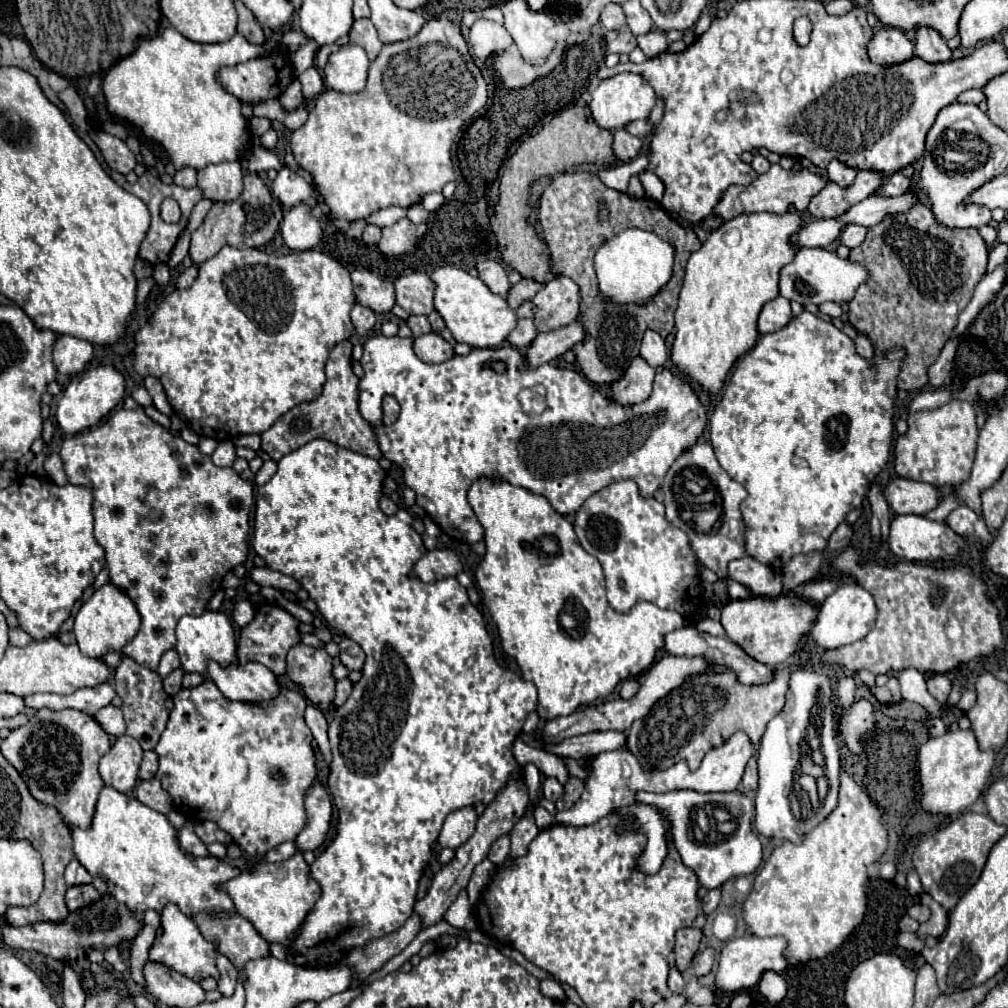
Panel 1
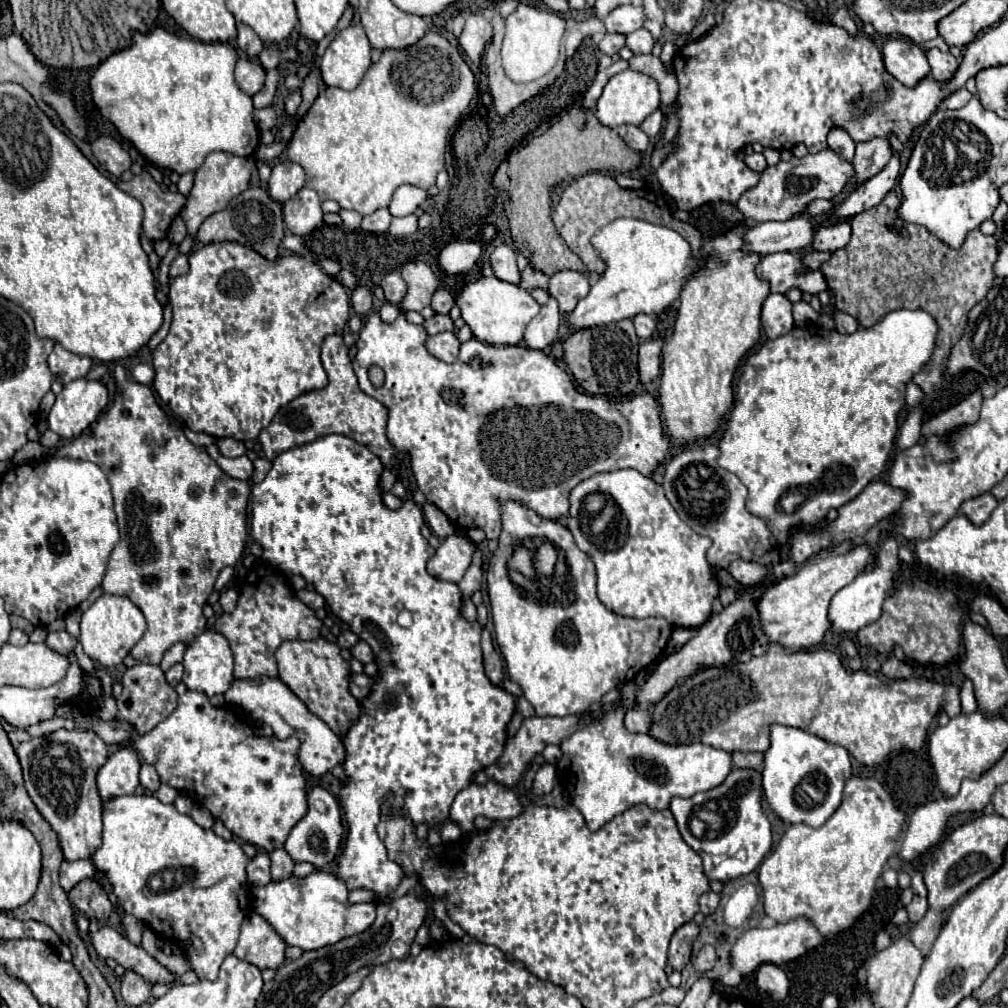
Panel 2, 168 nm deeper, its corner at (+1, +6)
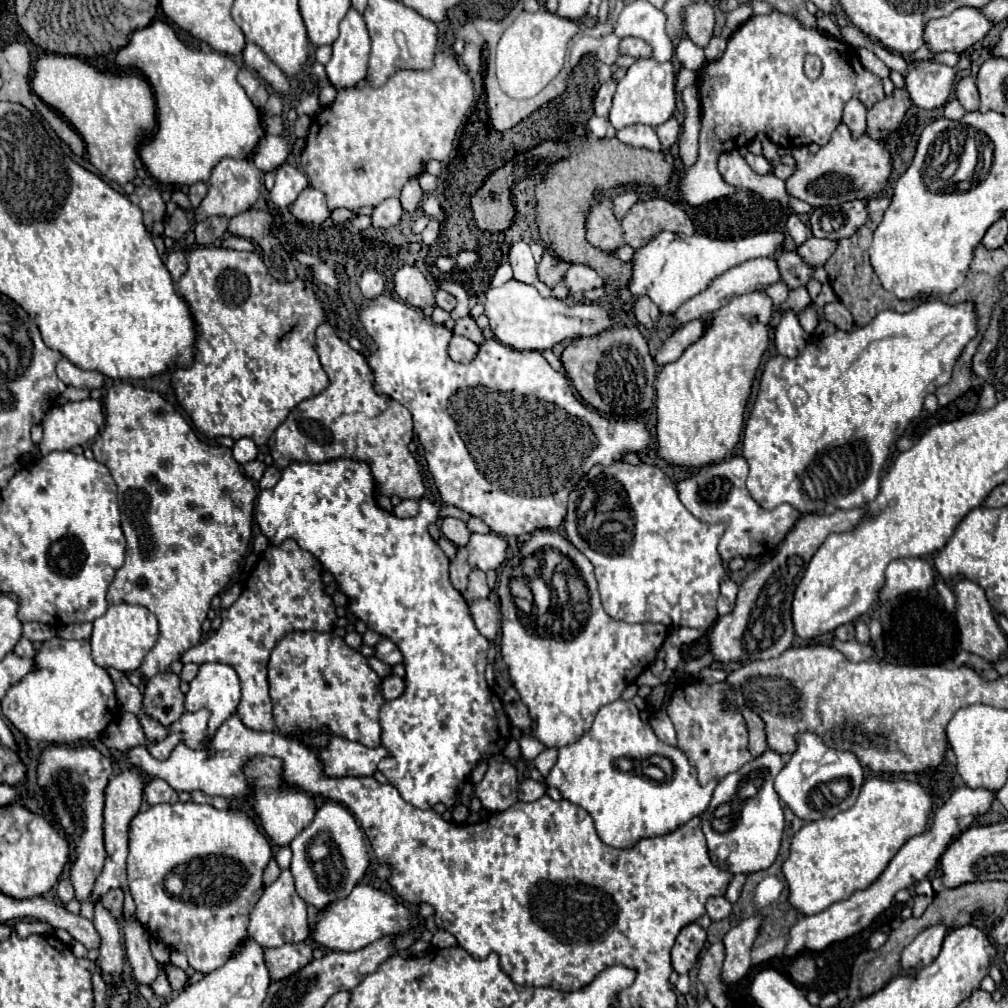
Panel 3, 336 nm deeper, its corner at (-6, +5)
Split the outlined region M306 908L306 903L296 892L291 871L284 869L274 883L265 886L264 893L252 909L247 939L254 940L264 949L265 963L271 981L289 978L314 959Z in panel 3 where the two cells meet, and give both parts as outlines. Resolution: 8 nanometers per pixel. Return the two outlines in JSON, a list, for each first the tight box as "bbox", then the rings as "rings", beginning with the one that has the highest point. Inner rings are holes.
[{"bbox":[247,870,311,949],"rings":[[[281,870],[279,878],[269,886],[265,886],[264,893],[252,909],[247,927],[247,939],[254,940],[263,949],[310,940],[311,929],[308,927],[306,908],[306,903],[296,892],[291,871]]]},{"bbox":[264,940,314,981],"rings":[[[310,940],[264,949],[265,963],[271,981],[285,980],[314,959]]]}]

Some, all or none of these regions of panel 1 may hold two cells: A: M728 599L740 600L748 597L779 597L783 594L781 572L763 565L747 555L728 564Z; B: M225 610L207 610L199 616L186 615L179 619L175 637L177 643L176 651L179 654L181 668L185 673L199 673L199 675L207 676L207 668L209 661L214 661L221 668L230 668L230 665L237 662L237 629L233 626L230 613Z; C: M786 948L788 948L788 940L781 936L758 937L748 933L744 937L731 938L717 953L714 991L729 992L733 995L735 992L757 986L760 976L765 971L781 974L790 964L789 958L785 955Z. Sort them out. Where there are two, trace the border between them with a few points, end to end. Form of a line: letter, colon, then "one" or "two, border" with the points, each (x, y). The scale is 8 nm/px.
A: two, border (729, 581), (735, 580), (740, 582), (753, 595)
B: one
C: one

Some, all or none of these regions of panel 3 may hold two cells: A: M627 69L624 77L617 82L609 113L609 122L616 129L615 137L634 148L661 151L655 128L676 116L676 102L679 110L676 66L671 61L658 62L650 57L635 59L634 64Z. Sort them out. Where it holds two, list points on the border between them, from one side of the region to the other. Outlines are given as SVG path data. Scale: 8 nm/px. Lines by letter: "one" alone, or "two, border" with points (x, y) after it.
A: two, border (654, 129), (649, 125), (632, 124), (616, 131)

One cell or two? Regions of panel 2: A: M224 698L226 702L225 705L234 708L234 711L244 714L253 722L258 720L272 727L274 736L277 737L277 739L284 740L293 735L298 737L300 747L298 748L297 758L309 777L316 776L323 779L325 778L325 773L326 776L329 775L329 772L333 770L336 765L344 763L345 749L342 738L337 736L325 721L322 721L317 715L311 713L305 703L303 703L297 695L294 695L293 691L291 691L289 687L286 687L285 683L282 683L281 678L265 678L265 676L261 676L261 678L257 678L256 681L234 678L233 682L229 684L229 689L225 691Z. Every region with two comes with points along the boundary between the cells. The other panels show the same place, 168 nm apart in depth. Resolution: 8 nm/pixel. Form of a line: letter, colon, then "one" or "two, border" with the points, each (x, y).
A: one

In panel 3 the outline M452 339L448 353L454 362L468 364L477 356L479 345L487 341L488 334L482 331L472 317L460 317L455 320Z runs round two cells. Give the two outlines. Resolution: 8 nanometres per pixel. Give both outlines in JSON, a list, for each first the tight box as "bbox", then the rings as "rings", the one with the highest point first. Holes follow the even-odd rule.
[{"bbox":[453,317,488,345],"rings":[[[460,317],[459,320],[455,320],[455,327],[453,329],[454,335],[465,336],[468,340],[472,340],[477,345],[484,344],[487,341],[488,334],[482,331],[477,322],[472,317]]]},{"bbox":[448,335,479,364],"rings":[[[454,335],[448,346],[448,353],[454,362],[468,364],[477,356],[479,345],[465,336]]]}]

